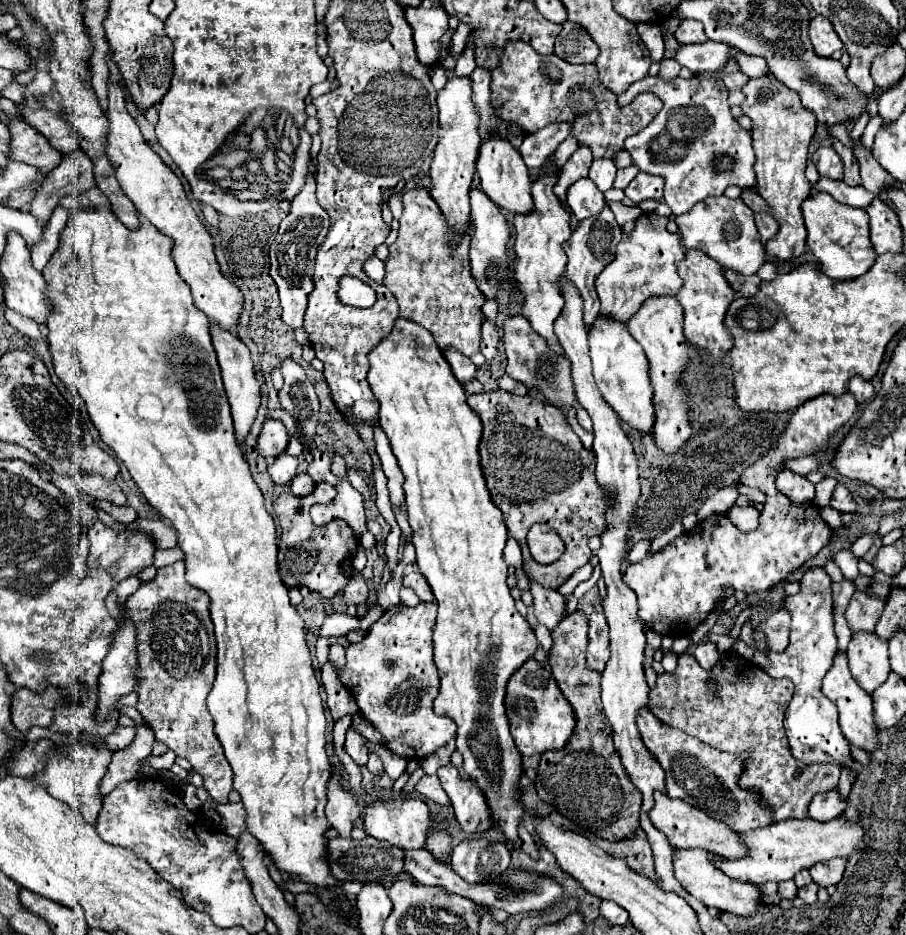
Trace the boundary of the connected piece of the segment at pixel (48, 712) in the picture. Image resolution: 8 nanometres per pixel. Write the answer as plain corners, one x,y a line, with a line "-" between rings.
48,686
44,694
18,688
12,694
12,722
22,732
28,734
30,726
48,728
54,720
54,708
60,700
62,692
56,686

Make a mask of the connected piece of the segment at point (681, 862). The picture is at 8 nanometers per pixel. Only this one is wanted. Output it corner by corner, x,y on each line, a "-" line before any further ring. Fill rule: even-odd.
688,848
688,850
674,850
674,876
682,884
682,888
698,898
708,908
716,908
720,912
734,912
740,916
750,916
760,906
760,890
754,884
736,882
718,868
714,868
712,858
702,848

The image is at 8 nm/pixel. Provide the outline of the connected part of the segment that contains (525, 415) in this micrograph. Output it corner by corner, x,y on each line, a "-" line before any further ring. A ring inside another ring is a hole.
494,390
468,396
468,404
484,424
480,456
492,502
502,510
508,534
516,538
522,548
526,574
534,582
558,590
588,562
588,538
604,532
608,502
594,474
596,456
584,448
566,422
564,412
536,396
516,396
-
536,522
554,528
566,546
564,556
548,566
534,562
526,546
526,534

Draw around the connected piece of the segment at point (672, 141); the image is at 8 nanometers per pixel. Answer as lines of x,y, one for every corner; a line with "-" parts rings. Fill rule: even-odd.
732,60
728,62
728,66
722,72
714,72
714,74
696,74
690,80
670,80
670,82
662,82
658,78
646,76
644,80
632,84
624,96
638,96
640,92
654,92
662,102
664,108
658,112
658,116
644,128
640,130
636,136
626,138
626,150
632,156
632,164
646,174
654,174
654,176
662,176
664,178
664,202
672,208
674,214
684,214
688,212
696,202
708,198
708,196
720,196
728,186
740,186
740,188
752,188
756,184
756,174
752,170
754,166
754,150
752,150
752,138
748,130
742,130
740,124
736,122
736,118
730,114
730,106
728,106
728,90
722,82
722,78
732,72
738,70
738,62
-
718,156
730,156
732,158
732,166
728,170
716,170
716,158

